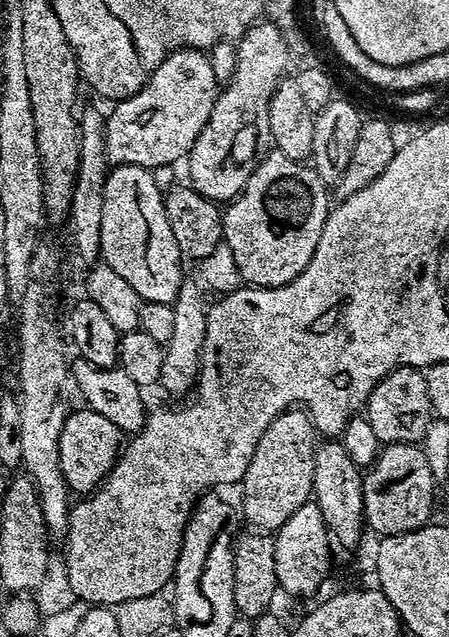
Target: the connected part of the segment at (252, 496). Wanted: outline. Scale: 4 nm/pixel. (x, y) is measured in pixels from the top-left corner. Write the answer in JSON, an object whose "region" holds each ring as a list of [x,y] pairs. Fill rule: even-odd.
{"region":[[[303,408],[284,410],[262,432],[244,473],[244,518],[260,532],[276,532],[313,497],[318,431]]]}

